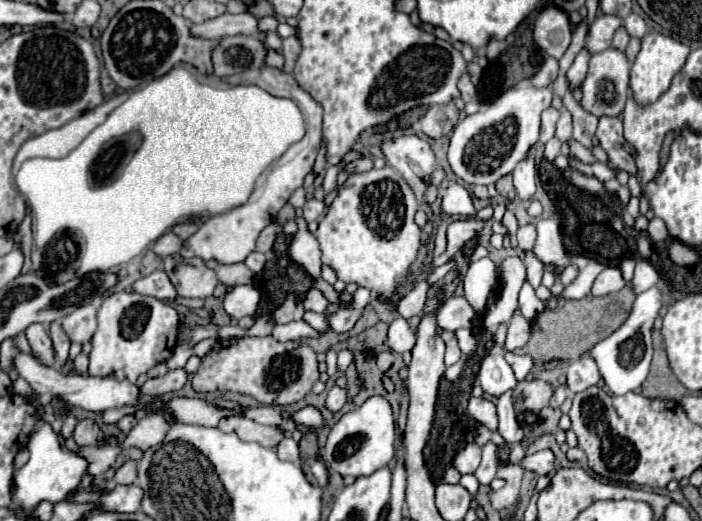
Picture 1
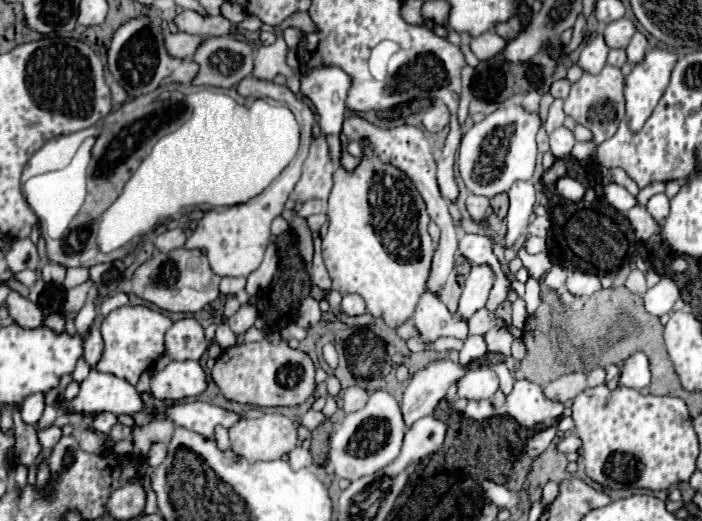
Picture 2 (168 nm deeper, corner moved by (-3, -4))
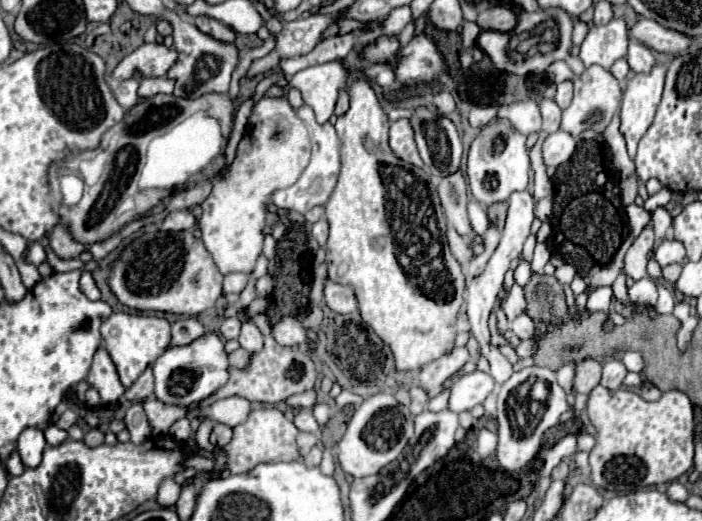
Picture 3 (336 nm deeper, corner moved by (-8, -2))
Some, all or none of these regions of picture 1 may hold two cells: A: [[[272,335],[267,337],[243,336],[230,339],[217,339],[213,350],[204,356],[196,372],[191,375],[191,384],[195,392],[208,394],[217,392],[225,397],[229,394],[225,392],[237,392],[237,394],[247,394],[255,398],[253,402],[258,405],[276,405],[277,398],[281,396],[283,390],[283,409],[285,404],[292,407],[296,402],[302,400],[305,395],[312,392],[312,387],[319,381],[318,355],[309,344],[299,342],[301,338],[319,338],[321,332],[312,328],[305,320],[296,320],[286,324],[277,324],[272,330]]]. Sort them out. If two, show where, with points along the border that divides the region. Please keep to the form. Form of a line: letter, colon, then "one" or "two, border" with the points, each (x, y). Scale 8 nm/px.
A: two, border (271, 335), (279, 341), (298, 341)

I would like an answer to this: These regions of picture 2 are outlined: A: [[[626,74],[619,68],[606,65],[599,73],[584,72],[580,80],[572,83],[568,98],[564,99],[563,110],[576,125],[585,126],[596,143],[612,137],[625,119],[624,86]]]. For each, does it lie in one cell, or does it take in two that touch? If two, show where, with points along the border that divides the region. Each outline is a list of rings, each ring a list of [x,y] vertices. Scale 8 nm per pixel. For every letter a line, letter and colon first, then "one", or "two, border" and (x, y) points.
A: one

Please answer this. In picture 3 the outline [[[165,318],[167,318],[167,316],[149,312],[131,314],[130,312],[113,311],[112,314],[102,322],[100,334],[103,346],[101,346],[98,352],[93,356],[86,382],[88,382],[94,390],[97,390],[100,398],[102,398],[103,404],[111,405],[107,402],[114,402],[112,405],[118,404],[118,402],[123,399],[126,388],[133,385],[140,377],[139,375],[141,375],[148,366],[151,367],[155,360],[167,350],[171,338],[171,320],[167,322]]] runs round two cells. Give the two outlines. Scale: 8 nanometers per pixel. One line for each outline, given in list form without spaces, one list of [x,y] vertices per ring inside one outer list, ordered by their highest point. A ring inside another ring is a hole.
[[[115,312],[102,322],[100,334],[103,341],[103,347],[106,348],[115,367],[119,381],[124,388],[129,388],[140,377],[139,375],[149,366],[151,367],[155,360],[167,350],[170,343],[171,320],[165,320],[167,316],[153,314],[149,312]]]
[[[103,346],[93,356],[86,382],[97,390],[105,405],[111,405],[107,402],[114,402],[112,405],[118,404],[126,390],[119,381],[115,363]]]

